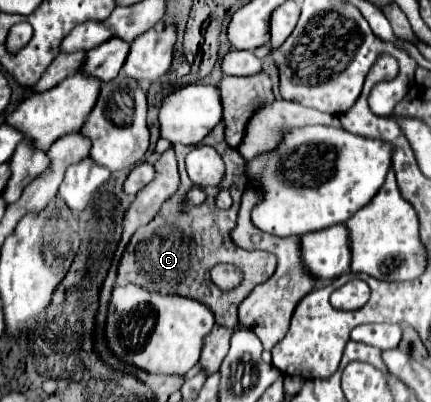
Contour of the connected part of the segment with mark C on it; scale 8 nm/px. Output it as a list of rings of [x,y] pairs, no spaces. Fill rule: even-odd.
[[[218,123],[214,127],[214,131],[204,139],[206,145],[214,147],[224,163],[226,163],[226,175],[222,179],[220,189],[228,189],[232,193],[232,207],[228,211],[220,211],[214,205],[214,197],[220,189],[216,187],[206,187],[206,201],[198,207],[192,207],[186,215],[178,215],[178,205],[182,201],[182,195],[192,187],[192,181],[186,175],[184,169],[184,157],[186,157],[186,145],[174,145],[176,151],[176,159],[178,159],[178,169],[180,169],[180,187],[178,187],[178,195],[174,195],[174,199],[170,199],[166,205],[160,207],[158,215],[154,221],[150,221],[148,225],[140,227],[130,243],[126,245],[120,263],[118,263],[118,275],[116,275],[116,285],[128,285],[128,283],[136,283],[140,287],[146,287],[148,291],[162,291],[162,295],[186,295],[186,297],[194,297],[200,303],[206,303],[210,309],[214,309],[216,315],[216,323],[224,325],[224,327],[232,327],[236,323],[236,309],[240,305],[240,301],[258,285],[264,283],[266,279],[270,279],[270,275],[276,269],[276,257],[272,253],[266,251],[244,251],[238,249],[232,239],[230,239],[230,231],[236,225],[236,215],[240,209],[240,199],[244,193],[244,185],[246,185],[246,171],[244,165],[246,161],[242,159],[242,155],[228,147],[224,141],[224,125]],[[216,263],[234,263],[244,271],[244,281],[232,289],[232,291],[220,291],[212,281],[210,281],[210,269]]]

